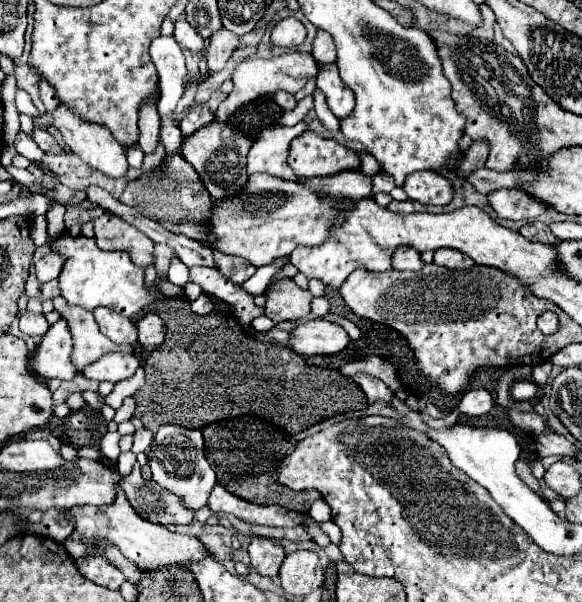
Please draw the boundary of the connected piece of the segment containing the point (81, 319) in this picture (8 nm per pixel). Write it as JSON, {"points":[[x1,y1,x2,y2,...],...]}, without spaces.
{"points":[[53,297,53,307,63,315,63,319,69,325,71,337,73,337,73,363,77,371,83,369,83,365,93,363,97,357,109,351,121,351,121,353,133,353,131,345,115,345,109,341,97,327,97,321,93,319,93,313,69,305,63,297]]}

